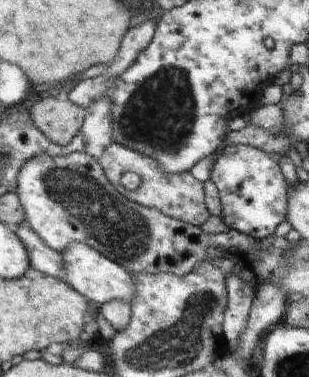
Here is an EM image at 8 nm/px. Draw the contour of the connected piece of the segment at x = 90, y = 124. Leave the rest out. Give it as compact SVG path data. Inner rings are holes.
M106 98L85 109L85 119L79 133L86 146L107 147L112 142L112 108Z

